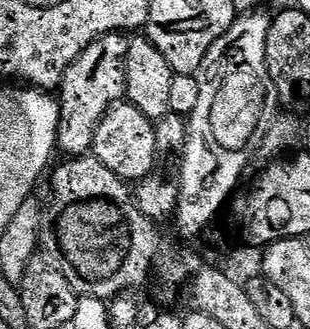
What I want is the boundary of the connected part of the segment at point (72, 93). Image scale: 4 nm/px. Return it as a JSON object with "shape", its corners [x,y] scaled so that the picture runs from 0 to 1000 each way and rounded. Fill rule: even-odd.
{"shape":[[[368,100],[310,119],[210,216],[190,267],[197,401],[184,441],[200,462],[213,459],[213,474],[255,477],[297,462],[306,410],[355,325],[406,298],[419,128],[419,109],[403,100]]]}

